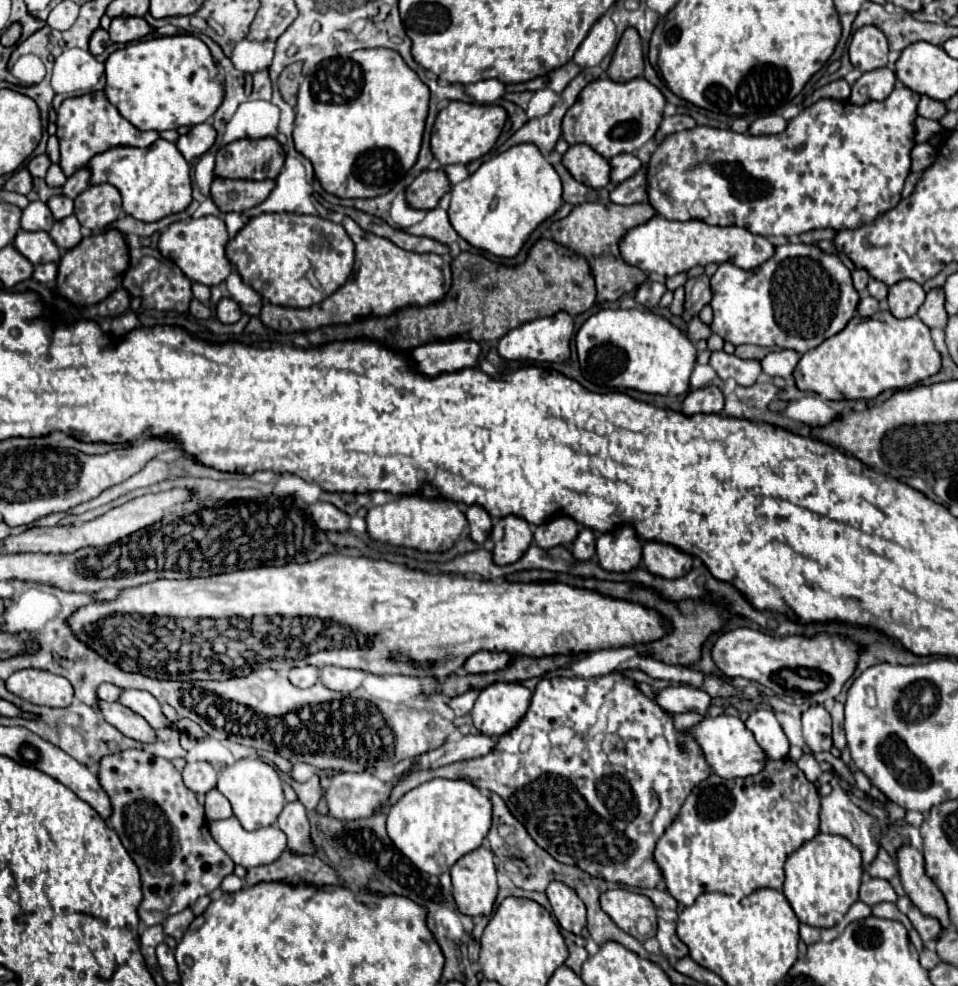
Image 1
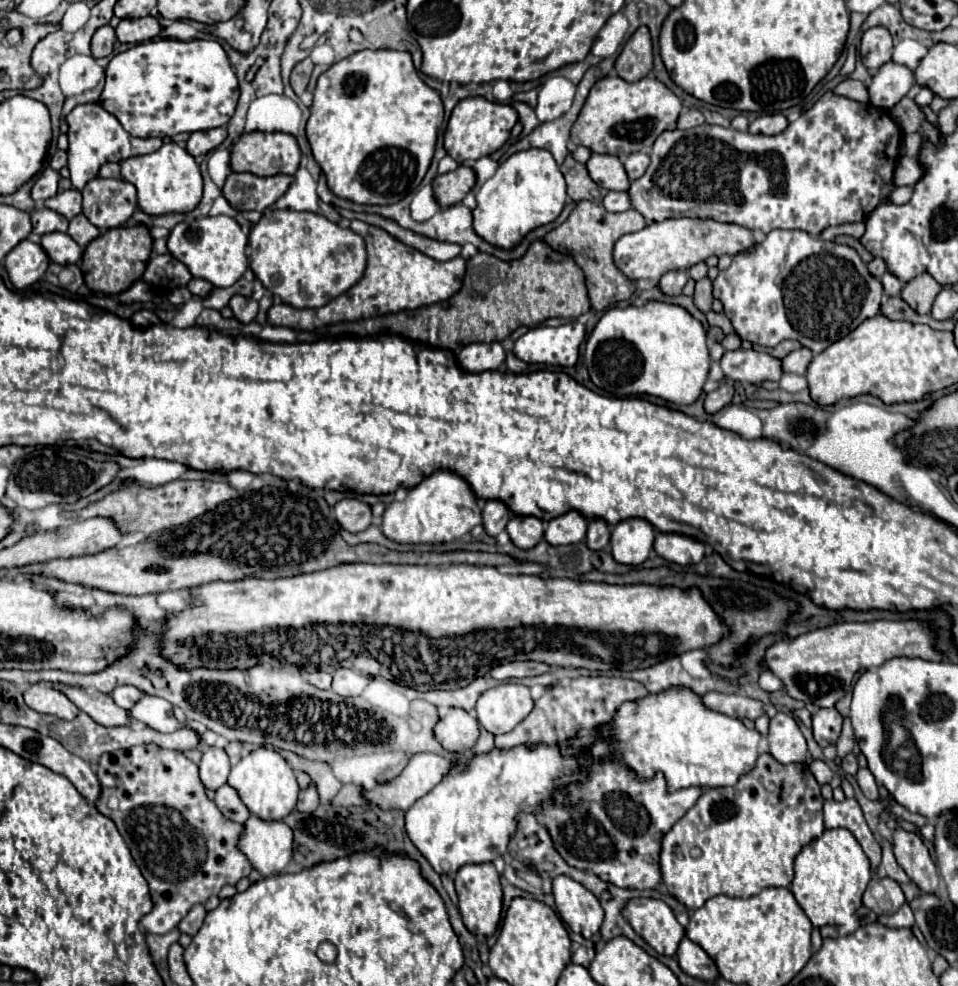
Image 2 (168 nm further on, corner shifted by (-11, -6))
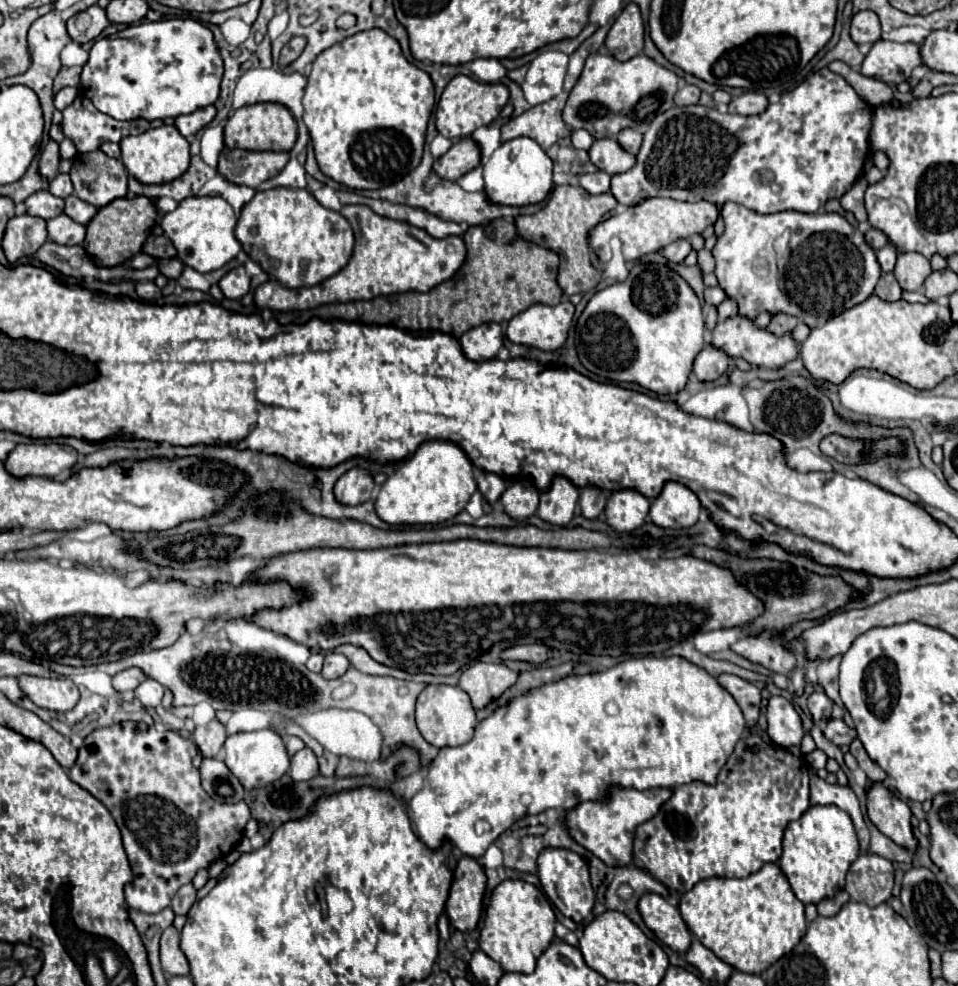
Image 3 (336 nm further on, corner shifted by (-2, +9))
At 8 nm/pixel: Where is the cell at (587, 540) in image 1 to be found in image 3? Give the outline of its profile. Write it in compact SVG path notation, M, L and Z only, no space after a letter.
M595 485L583 487L581 493L579 493L579 511L585 517L595 519L595 517L599 517L603 513L607 497L609 497L609 493L605 489L599 489Z

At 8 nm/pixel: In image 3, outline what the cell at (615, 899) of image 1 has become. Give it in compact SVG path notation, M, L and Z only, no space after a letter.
M647 893L639 899L639 913L643 915L645 925L673 951L687 953L691 947L693 935L687 929L685 921L677 907L669 905L661 895Z

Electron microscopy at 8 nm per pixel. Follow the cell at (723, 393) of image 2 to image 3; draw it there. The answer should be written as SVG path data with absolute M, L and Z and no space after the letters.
M705 345L693 361L693 373L699 381L715 381L727 371L727 367L729 357L725 357L725 353L721 353L721 349L713 345Z

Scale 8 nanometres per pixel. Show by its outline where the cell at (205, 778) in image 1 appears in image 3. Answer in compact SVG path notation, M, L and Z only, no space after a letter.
M215 717L207 725L195 727L193 739L195 739L195 745L201 749L203 757L217 757L227 739L227 733L225 733L223 723Z

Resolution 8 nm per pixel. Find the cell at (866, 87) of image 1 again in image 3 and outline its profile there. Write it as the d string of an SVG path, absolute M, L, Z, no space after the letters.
M879 39L865 55L861 73L879 79L887 85L897 85L911 79L911 71L923 65L921 47L917 43L893 43Z

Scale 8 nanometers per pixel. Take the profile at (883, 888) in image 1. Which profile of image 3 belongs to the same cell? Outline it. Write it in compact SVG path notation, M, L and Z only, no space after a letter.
M865 853L851 863L847 873L845 891L853 901L877 907L891 897L893 889L893 863L881 855Z

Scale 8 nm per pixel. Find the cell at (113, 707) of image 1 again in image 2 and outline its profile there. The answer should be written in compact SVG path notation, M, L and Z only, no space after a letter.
M56 684L58 690L62 690L82 712L86 712L92 720L96 720L102 726L130 726L130 712L124 708L118 708L108 694L94 692L84 694L74 688L66 688L62 684Z

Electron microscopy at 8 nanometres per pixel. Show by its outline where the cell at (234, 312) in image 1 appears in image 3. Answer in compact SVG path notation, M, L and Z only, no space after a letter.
M239 265L235 269L231 269L221 281L219 287L225 293L227 299L241 299L247 291L249 291L249 275L245 273L245 267Z

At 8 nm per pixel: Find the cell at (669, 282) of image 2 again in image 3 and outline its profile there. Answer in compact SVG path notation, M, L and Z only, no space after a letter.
M681 239L681 241L673 241L663 249L663 255L671 261L671 263L681 263L689 253L691 253L691 243L689 239Z

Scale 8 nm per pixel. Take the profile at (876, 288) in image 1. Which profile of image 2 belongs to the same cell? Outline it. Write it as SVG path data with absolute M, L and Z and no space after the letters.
M886 272L882 278L880 278L880 282L882 282L882 286L884 286L884 294L886 296L900 296L900 290L902 290L902 282L896 278L896 276L892 276L890 272Z

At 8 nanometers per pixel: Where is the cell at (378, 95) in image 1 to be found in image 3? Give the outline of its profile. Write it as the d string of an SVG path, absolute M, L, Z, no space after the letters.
M381 29L355 33L323 51L311 67L303 97L303 121L309 129L319 169L333 181L351 189L381 189L401 181L419 163L425 131L435 105L435 89L429 73L411 65L391 35Z

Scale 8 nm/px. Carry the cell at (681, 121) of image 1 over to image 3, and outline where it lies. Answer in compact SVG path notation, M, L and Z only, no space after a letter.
M685 85L683 89L677 91L675 95L675 103L677 105L695 105L699 101L699 95L701 95L701 89L695 87L695 85Z

